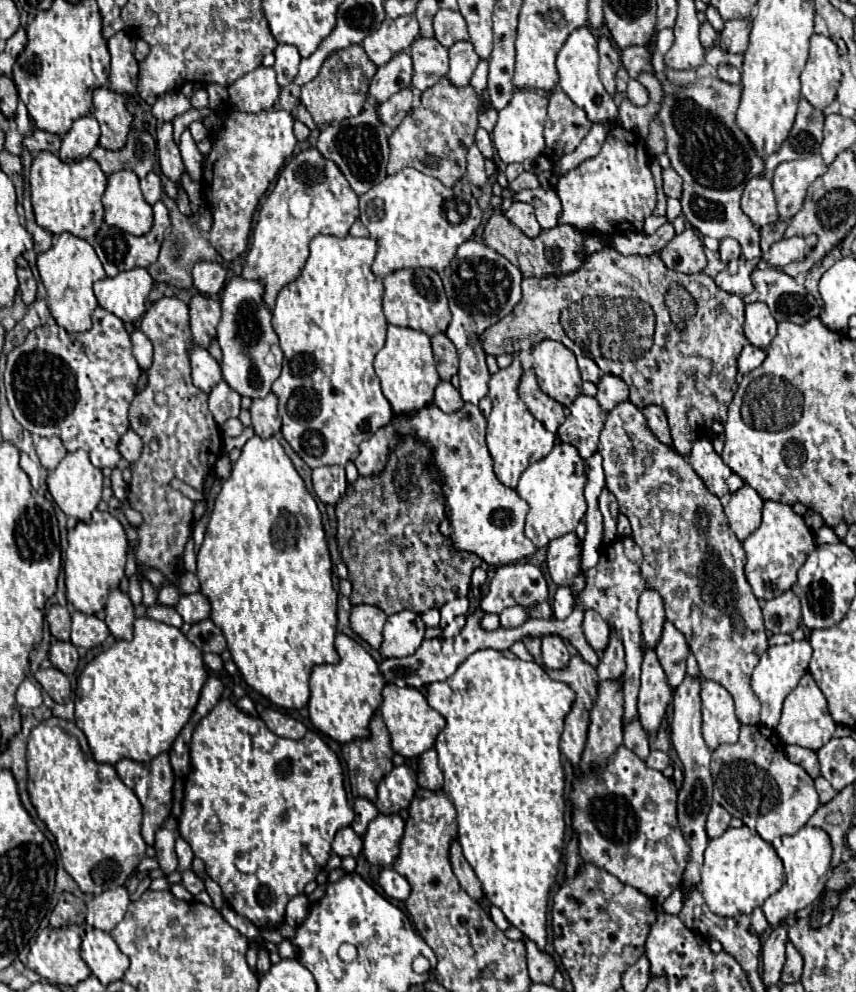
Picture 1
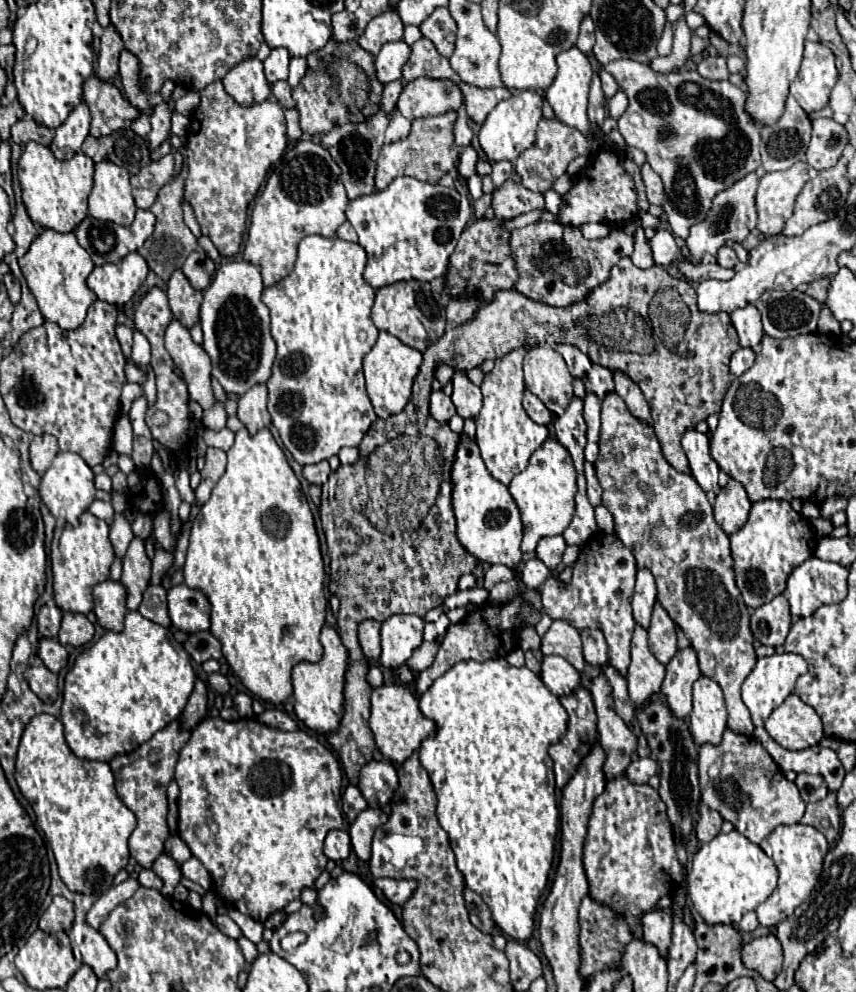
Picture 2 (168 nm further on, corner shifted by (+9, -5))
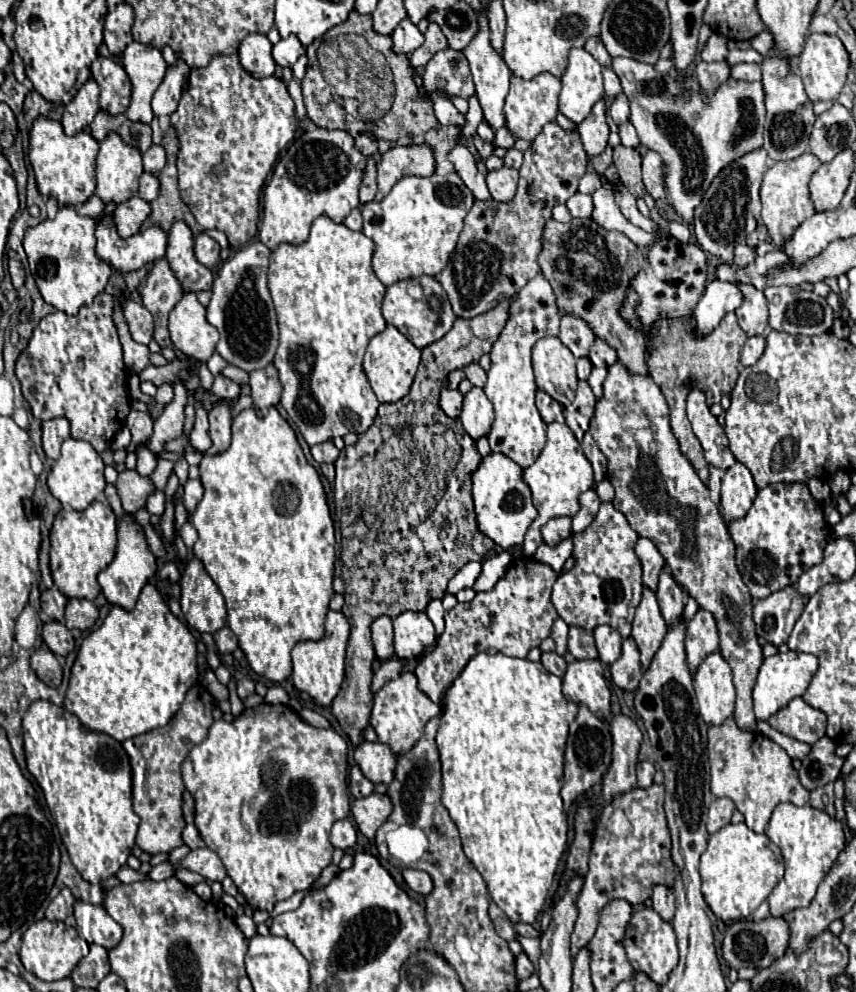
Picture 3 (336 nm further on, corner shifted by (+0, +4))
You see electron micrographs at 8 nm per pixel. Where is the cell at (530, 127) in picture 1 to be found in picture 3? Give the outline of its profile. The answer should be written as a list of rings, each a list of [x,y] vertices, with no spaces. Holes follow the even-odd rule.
[[[540,73],[532,79],[510,77],[510,91],[506,97],[506,127],[518,137],[526,141],[534,141],[534,137],[542,131],[542,127],[556,119],[558,115],[558,95],[560,95],[560,79],[552,73]]]

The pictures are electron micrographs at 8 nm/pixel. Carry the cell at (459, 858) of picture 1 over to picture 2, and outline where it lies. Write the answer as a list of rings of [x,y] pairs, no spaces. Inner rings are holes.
[[[465,886],[463,898],[465,898],[465,906],[467,906],[467,912],[469,912],[471,922],[473,922],[481,932],[491,934],[491,930],[493,930],[495,924],[493,924],[493,918],[491,918],[489,908],[487,908],[485,902],[481,900],[481,896],[475,894],[473,890],[469,890],[469,888]]]

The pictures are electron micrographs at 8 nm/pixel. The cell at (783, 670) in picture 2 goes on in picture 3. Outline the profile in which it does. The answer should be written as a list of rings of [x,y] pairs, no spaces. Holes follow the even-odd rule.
[[[788,651],[788,653],[776,653],[776,655],[764,659],[764,663],[760,667],[760,673],[758,673],[758,681],[754,685],[754,713],[756,713],[756,719],[768,721],[770,715],[778,713],[794,697],[804,695],[804,691],[808,689],[816,671],[818,671],[818,659],[810,653]]]

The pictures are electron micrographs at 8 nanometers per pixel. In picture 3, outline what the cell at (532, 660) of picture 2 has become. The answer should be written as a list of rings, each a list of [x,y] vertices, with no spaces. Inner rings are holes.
[[[542,653],[542,665],[544,665],[550,673],[554,673],[556,677],[564,677],[568,663],[566,663],[560,655],[556,655],[556,653]]]

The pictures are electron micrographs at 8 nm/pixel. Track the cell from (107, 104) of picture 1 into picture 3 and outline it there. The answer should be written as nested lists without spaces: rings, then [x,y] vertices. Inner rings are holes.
[[[98,57],[92,63],[92,77],[100,85],[100,109],[110,115],[126,113],[130,105],[130,79],[122,65],[114,59]]]

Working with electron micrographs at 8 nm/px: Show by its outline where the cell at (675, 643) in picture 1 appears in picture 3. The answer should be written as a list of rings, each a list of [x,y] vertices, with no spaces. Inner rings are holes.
[[[662,569],[660,577],[658,577],[656,597],[658,597],[658,605],[660,605],[664,619],[668,621],[668,625],[674,625],[684,611],[684,591],[674,581],[674,577],[668,569]]]

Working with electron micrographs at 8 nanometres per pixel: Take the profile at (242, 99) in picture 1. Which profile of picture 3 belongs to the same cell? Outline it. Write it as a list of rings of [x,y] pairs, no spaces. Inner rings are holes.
[[[248,33],[248,37],[238,47],[240,63],[254,77],[274,75],[276,61],[272,59],[272,43],[264,33]]]

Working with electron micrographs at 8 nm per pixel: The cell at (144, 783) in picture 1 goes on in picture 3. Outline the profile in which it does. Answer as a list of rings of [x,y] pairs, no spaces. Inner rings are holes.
[[[192,685],[186,693],[186,701],[178,713],[170,719],[166,727],[148,731],[144,735],[124,741],[124,749],[132,765],[132,793],[134,793],[134,813],[140,817],[140,827],[136,835],[136,845],[150,853],[170,853],[172,849],[184,845],[182,829],[182,761],[186,753],[206,739],[206,733],[214,719],[210,717],[210,693],[202,685]]]

